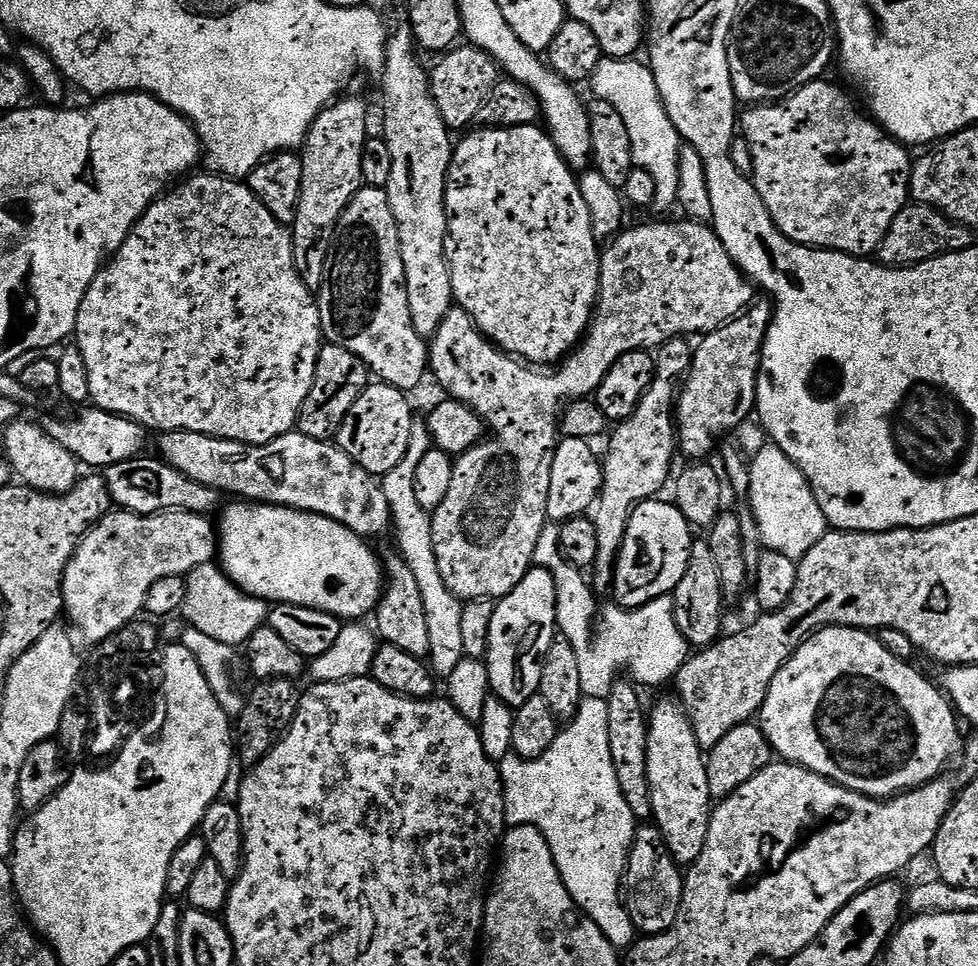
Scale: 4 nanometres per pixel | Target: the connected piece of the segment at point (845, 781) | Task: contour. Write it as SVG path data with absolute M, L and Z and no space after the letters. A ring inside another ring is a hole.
M833 626L821 628L819 632L812 633L805 640L804 645L797 650L778 670L774 682L770 682L770 690L766 694L766 702L758 713L758 723L760 729L766 734L766 738L772 743L773 753L777 757L783 758L789 764L797 764L814 774L833 780L843 788L849 788L852 792L861 792L864 796L874 796L877 798L887 798L906 792L910 788L921 788L924 784L929 784L945 771L948 760L956 756L956 751L960 748L960 728L956 725L958 713L951 700L939 687L936 688L906 660L900 660L880 641L879 635L862 628L841 628Z

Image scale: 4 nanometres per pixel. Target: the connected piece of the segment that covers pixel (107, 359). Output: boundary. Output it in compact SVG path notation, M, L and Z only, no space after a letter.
M219 174L203 175L193 175L188 178L193 180L185 179L180 182L185 184L177 183L153 200L140 221L130 230L126 242L122 242L118 251L101 267L94 282L90 282L90 290L86 290L86 298L82 298L76 319L74 346L82 350L82 358L86 358L91 403L95 407L130 418L149 430L157 428L160 434L197 432L243 444L265 444L297 427L306 394L310 394L310 386L314 382L314 370L322 347L320 306L296 269L291 231L280 224L278 218L262 206L262 202L258 202L247 183Z

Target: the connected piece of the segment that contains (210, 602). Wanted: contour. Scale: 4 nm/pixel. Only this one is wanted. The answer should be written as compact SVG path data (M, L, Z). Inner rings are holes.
M209 562L198 566L186 577L186 602L182 616L194 630L200 630L215 641L233 646L247 645L254 630L265 627L270 608L256 596L247 596L231 580L219 563Z

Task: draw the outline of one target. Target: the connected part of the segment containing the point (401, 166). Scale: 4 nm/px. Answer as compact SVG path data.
M404 26L404 28L398 29L397 32L393 31L389 35L388 51L385 53L384 71L382 73L382 79L384 79L384 131L382 131L382 137L388 143L390 155L393 159L393 169L390 173L390 180L386 191L390 198L390 210L394 214L394 222L398 226L398 238L400 239L400 249L402 250L402 266L404 267L404 285L406 286L406 294L410 302L410 318L414 322L414 330L418 330L420 336L431 338L435 336L438 328L442 326L442 320L446 318L446 314L454 306L452 279L450 278L450 270L448 269L448 215L444 209L444 195L446 194L446 186L448 185L448 171L450 170L450 162L452 161L452 153L454 151L454 140L448 137L451 136L450 130L446 126L446 122L442 118L442 114L432 97L432 81L429 69L427 67L423 68L420 65L416 52L418 53L418 45L411 27Z

